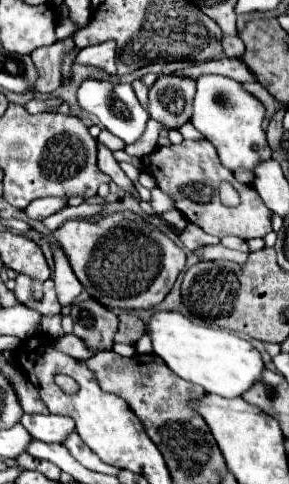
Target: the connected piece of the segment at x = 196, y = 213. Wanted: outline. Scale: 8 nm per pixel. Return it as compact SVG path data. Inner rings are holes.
M184 140L178 146L164 146L154 150L152 154L142 158L144 172L152 174L156 178L156 184L160 190L168 192L176 200L176 208L196 226L200 226L206 234L224 238L224 236L238 236L244 240L250 238L262 238L268 232L272 232L272 210L266 208L262 198L254 188L248 188L246 184L236 182L230 170L226 170L214 146L208 140ZM222 182L230 182L238 194L240 204L236 208L224 206L218 196L218 188Z

